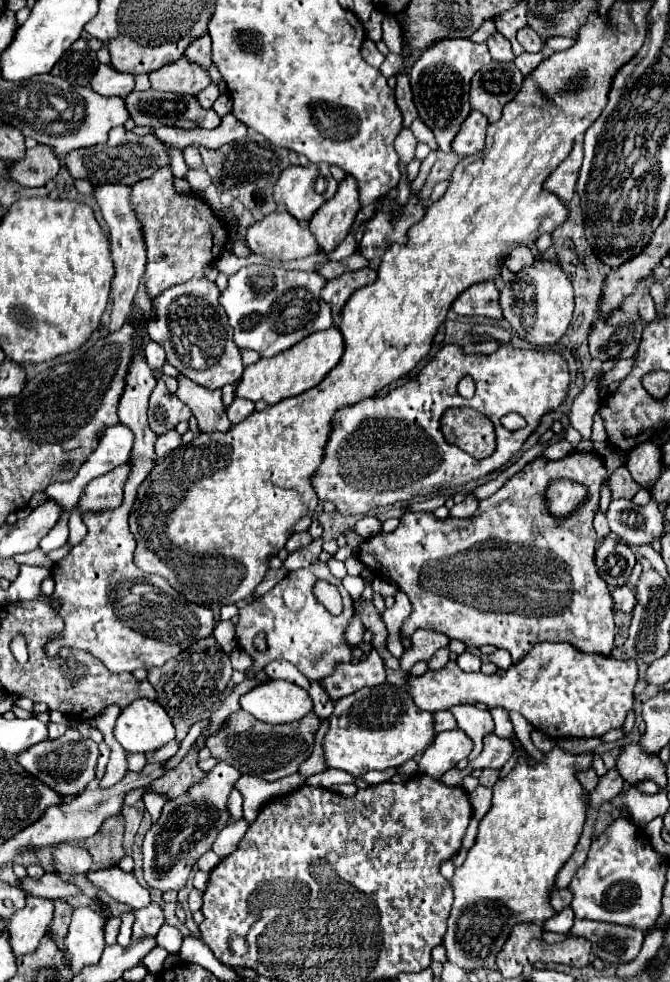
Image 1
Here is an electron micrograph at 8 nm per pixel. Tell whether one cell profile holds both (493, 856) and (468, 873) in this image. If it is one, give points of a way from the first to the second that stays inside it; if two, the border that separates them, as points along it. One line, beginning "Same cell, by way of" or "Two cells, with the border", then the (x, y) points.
Same cell, by way of (482, 869)

